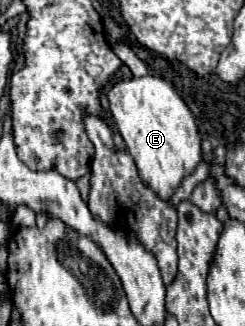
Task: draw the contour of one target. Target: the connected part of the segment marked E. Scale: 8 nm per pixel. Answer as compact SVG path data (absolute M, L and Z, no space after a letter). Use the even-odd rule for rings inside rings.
M156 76L112 80L106 90L106 96L116 128L124 138L126 150L138 166L142 182L152 188L162 200L170 200L172 190L202 160L198 126L186 102L172 88L172 84Z

